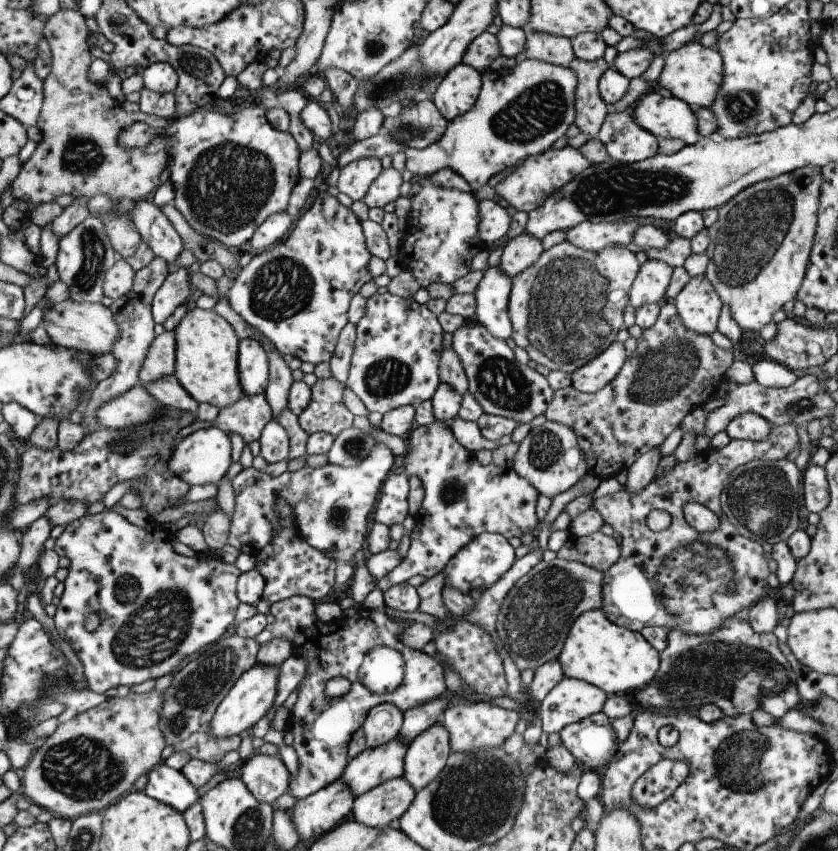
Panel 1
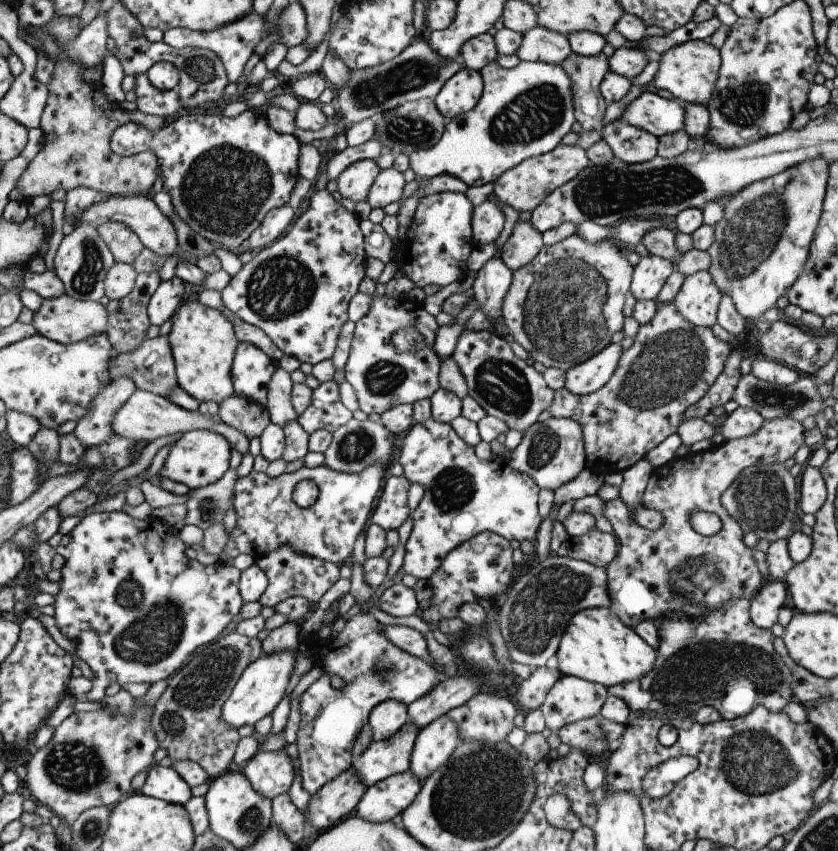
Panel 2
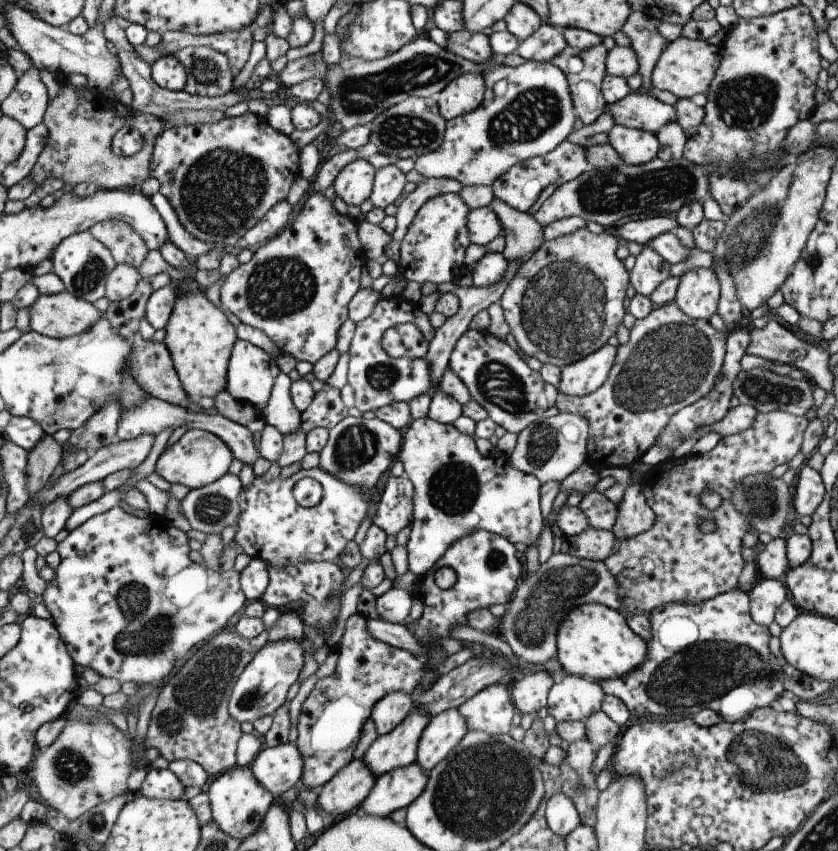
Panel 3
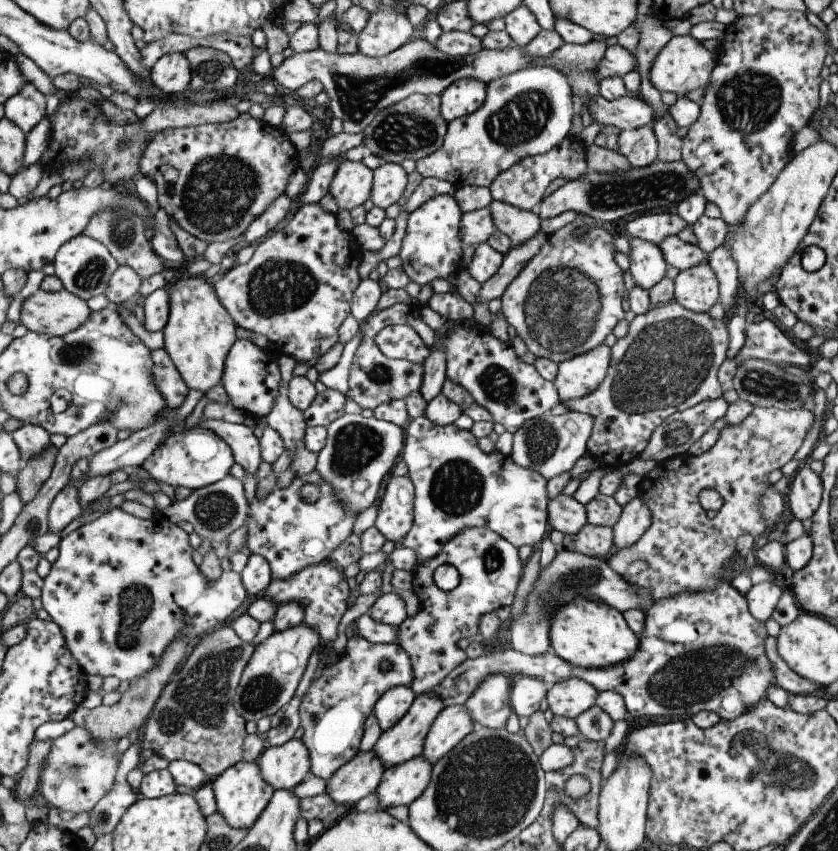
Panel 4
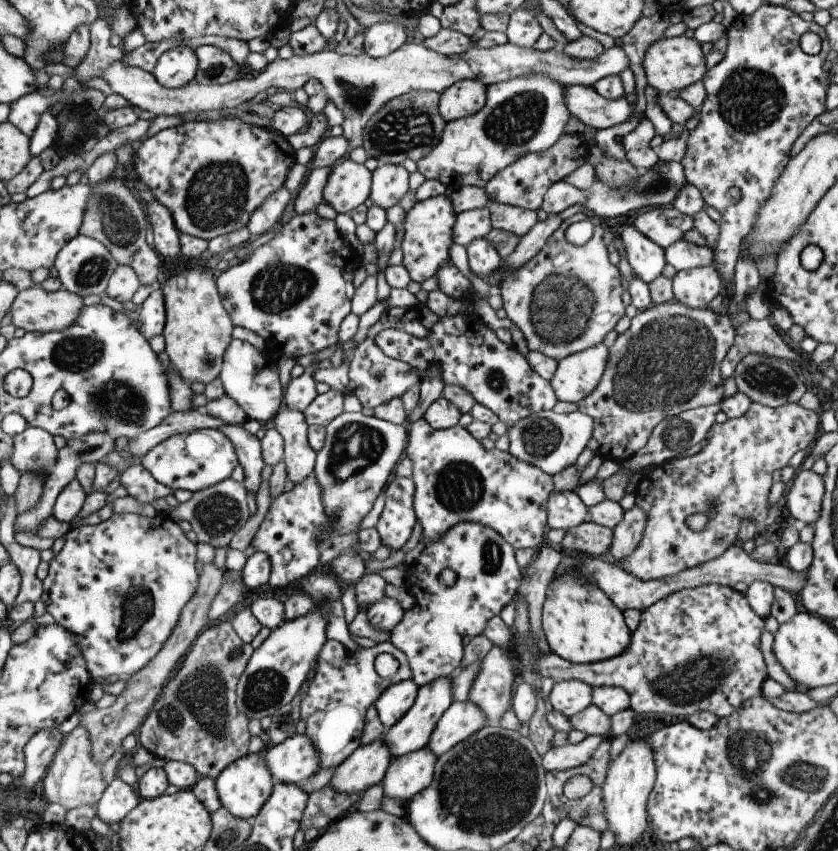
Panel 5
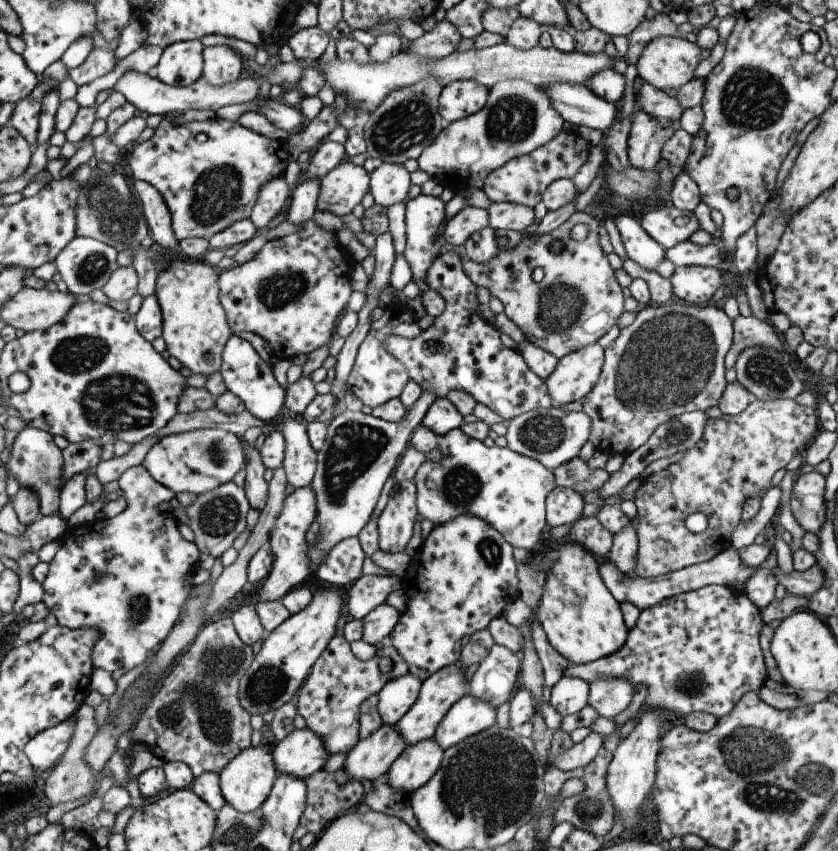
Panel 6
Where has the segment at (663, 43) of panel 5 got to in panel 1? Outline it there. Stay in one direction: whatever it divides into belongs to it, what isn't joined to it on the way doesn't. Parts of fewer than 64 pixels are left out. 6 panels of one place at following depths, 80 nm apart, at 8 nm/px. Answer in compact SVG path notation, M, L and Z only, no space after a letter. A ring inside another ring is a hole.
M691 41L663 56L663 67L656 81L661 88L669 90L670 96L681 99L692 108L705 107L714 101L722 83L722 58L699 41Z

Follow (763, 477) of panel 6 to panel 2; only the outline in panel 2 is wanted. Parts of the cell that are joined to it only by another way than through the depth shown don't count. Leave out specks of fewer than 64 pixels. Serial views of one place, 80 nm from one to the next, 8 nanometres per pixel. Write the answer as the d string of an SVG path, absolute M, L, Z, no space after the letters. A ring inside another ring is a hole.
M779 416L778 419L771 420L762 420L762 426L759 430L751 433L749 436L739 437L738 439L726 438L722 443L710 447L708 450L705 450L701 453L689 453L687 452L683 456L675 457L671 460L668 460L663 466L653 467L653 473L648 478L645 490L642 494L642 505L645 508L653 509L659 511L659 514L662 514L663 524L658 526L655 530L648 531L647 529L641 528L638 524L635 524L630 516L632 513L630 510L619 500L617 497L615 500L604 502L604 507L602 508L602 515L609 521L609 524L612 526L611 532L617 535L617 542L619 542L619 548L617 548L616 556L613 560L610 560L606 566L606 584L608 588L608 594L610 596L611 604L609 605L609 610L612 612L612 615L619 617L619 620L626 624L628 627L633 628L637 623L640 623L642 620L653 619L657 622L658 618L667 611L682 611L689 618L700 618L706 613L707 609L712 611L717 607L720 607L723 603L727 602L727 599L732 599L735 597L739 598L751 598L757 589L761 586L761 577L762 574L757 569L757 564L753 561L751 557L751 550L745 547L743 544L742 536L744 532L741 530L741 527L738 525L738 522L735 519L732 519L732 516L729 516L726 511L724 504L720 502L720 496L723 492L726 491L726 488L738 478L739 473L746 468L765 468L770 467L772 464L781 464L787 458L793 457L795 451L801 443L803 442L803 432L804 428L801 426L800 422L789 418L788 416ZM694 512L704 512L711 513L717 516L720 520L720 529L719 532L712 534L711 536L703 536L697 534L689 524L689 517Z

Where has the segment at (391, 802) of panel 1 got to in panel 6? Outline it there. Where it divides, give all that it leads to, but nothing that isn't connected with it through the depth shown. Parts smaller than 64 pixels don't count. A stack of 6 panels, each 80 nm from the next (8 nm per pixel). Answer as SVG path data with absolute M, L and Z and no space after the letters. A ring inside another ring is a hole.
M433 737L407 745L385 773L388 783L394 789L413 792L435 774L443 751Z

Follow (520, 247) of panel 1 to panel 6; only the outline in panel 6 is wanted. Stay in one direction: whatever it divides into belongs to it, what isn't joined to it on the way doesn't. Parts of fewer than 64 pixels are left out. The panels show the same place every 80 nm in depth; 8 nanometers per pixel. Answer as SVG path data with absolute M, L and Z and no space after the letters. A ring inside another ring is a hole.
M490 203L486 208L488 226L493 230L517 230L522 232L533 222L533 208L519 203Z

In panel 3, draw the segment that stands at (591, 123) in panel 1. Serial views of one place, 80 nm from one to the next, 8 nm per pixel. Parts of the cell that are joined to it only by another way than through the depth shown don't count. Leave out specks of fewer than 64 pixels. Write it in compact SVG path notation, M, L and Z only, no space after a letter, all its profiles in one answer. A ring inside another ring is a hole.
M601 42L583 50L565 45L563 50L549 61L565 75L575 115L585 126L591 124L605 110L600 91L602 78L606 75L605 59L606 50ZM573 55L583 63L577 73L567 70L567 60Z

